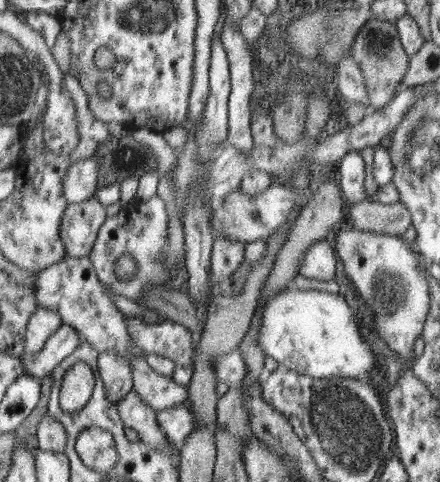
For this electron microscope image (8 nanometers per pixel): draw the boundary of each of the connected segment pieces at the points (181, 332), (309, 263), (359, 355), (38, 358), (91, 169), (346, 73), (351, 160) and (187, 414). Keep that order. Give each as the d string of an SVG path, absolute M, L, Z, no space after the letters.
M138 315L125 316L129 336L136 341L143 355L160 354L170 358L180 367L195 368L194 334L182 324L162 319L157 323L146 323Z
M326 241L316 242L302 258L299 276L320 281L334 281L337 254Z
M292 287L274 294L264 302L259 344L265 357L268 355L286 369L317 379L340 376L368 381L378 362L372 346L362 338L350 304L338 293Z
M63 324L59 330L47 341L43 351L34 357L26 357L20 354L26 374L30 374L38 379L51 374L72 352L79 347L82 337L71 325Z
M80 160L66 168L64 176L64 196L68 203L78 204L93 198L98 187L98 161Z
M346 54L338 62L336 73L338 74L338 90L340 90L341 96L350 104L362 104L368 111L371 111L368 91L364 87L360 67L351 54Z
M358 149L348 150L341 158L339 164L339 172L341 172L340 189L343 197L349 203L360 203L367 201L364 190L364 172L366 172L366 164L360 155Z
M187 398L184 403L159 411L158 421L160 427L166 431L168 440L180 447L196 428L196 413L192 411Z

